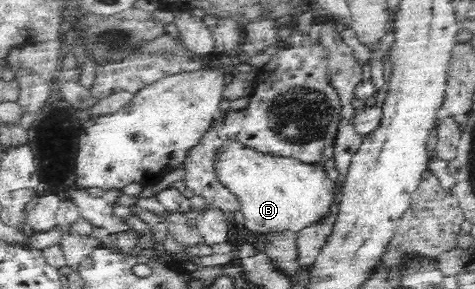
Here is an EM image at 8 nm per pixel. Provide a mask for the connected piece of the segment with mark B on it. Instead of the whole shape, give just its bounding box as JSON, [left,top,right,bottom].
[216,143,339,236]

